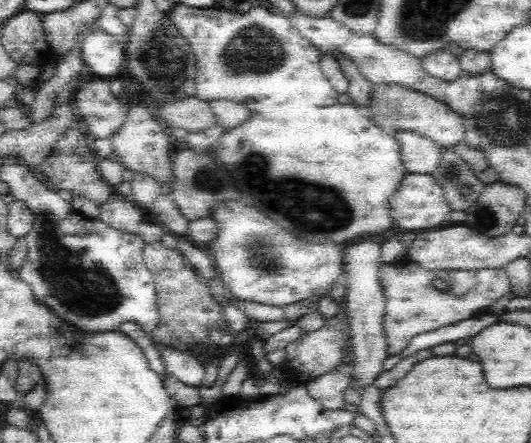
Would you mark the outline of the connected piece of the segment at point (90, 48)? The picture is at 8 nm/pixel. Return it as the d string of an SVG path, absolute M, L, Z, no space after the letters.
M100 28L82 40L80 50L85 71L90 75L110 79L125 72L125 44L116 42Z

